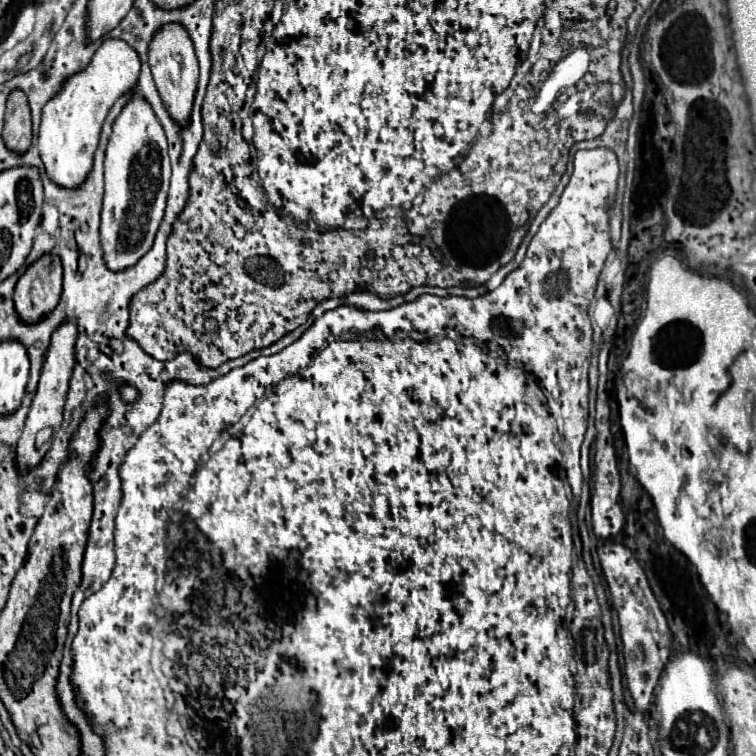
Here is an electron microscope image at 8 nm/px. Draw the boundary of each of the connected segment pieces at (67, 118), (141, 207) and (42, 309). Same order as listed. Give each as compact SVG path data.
M107 37L91 57L87 67L67 77L61 83L59 91L47 101L39 129L39 153L49 177L57 185L75 187L85 181L87 173L91 171L101 125L115 99L137 83L139 67L139 55L127 41Z
M133 97L113 123L105 151L105 199L101 211L103 257L109 269L127 269L147 253L159 229L169 189L165 131L145 97Z
M45 253L31 263L19 277L13 295L21 321L39 321L39 317L53 311L61 297L61 281L63 265L59 255Z

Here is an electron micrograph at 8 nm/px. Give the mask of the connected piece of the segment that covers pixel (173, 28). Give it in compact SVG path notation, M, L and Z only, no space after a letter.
M173 21L173 23L161 25L155 31L155 35L149 43L149 65L151 65L153 77L155 77L155 85L163 97L163 103L167 105L171 117L175 117L175 121L185 125L189 119L189 113L191 113L191 105L193 105L193 97L195 97L195 89L197 89L197 79L199 79L199 65L197 65L197 57L195 57L195 47L193 47L193 41L191 41L185 25Z

